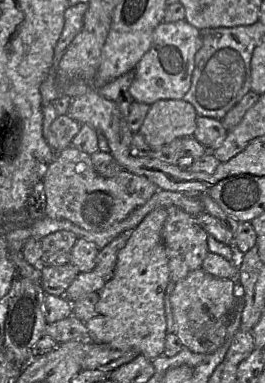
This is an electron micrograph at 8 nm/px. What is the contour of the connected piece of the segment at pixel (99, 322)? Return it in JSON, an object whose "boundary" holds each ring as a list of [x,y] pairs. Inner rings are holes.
{"boundary":[[[166,208],[154,209],[130,232],[125,246],[118,252],[112,278],[98,292],[99,301],[95,307],[95,316],[85,323],[88,329],[88,341],[108,344],[119,350],[137,350],[149,360],[164,355],[167,335],[164,298],[170,282],[170,269],[162,239],[162,229],[167,217]]]}

